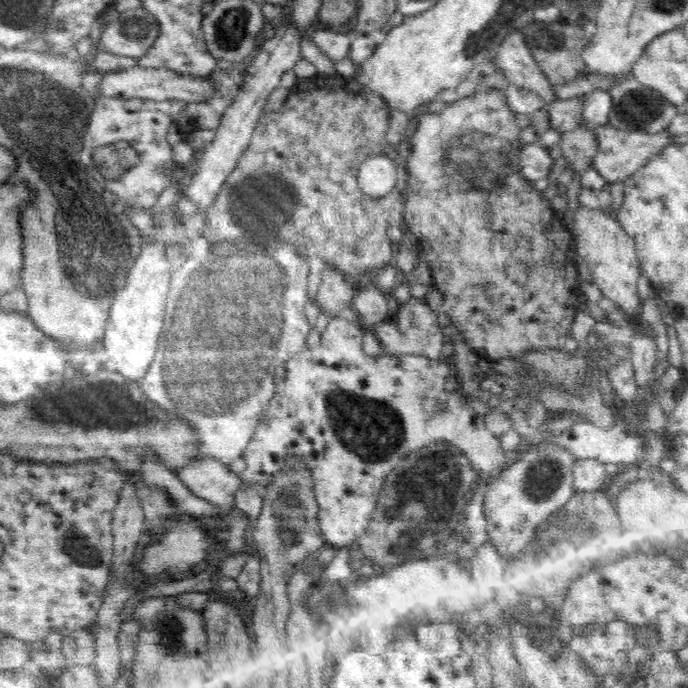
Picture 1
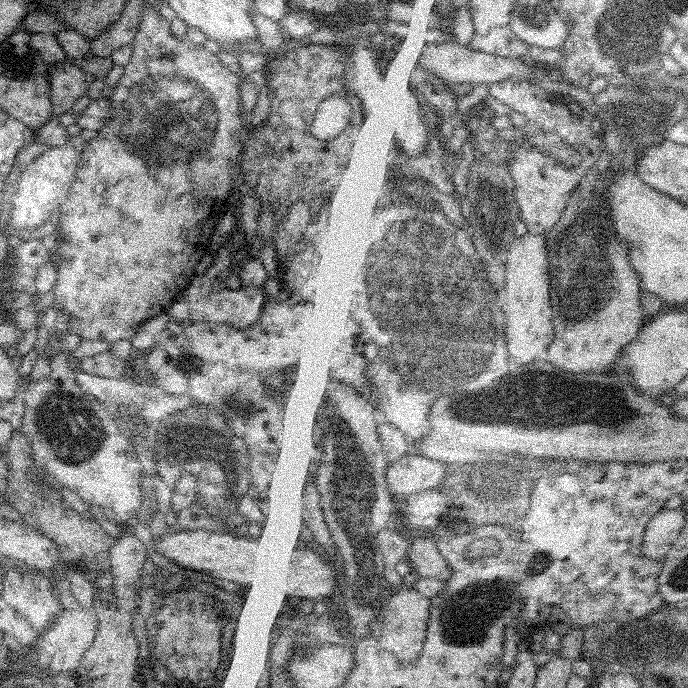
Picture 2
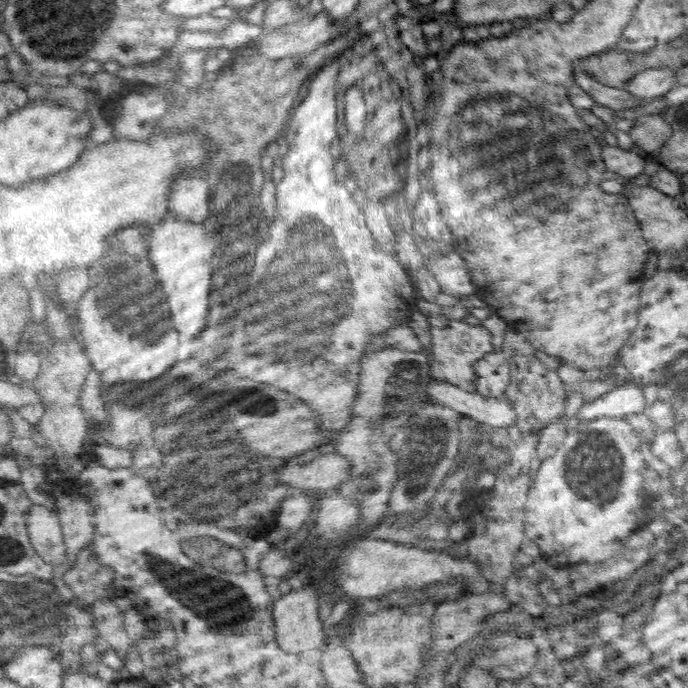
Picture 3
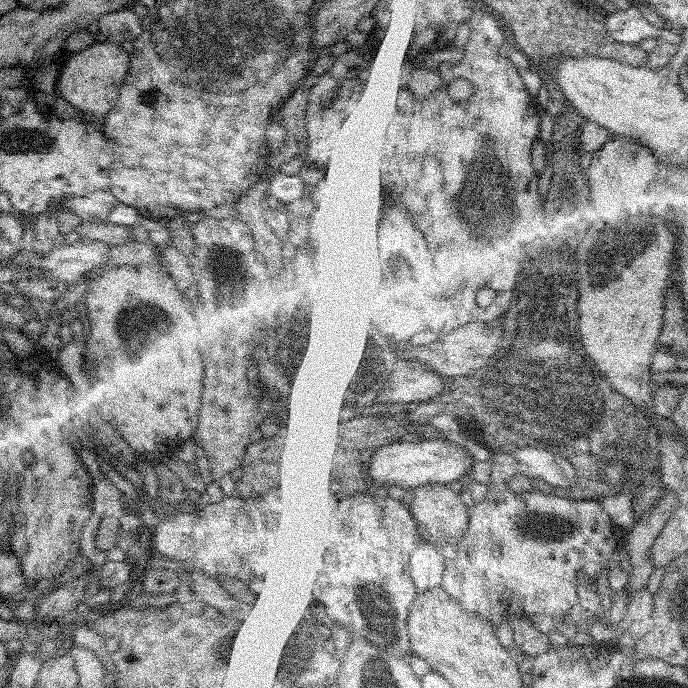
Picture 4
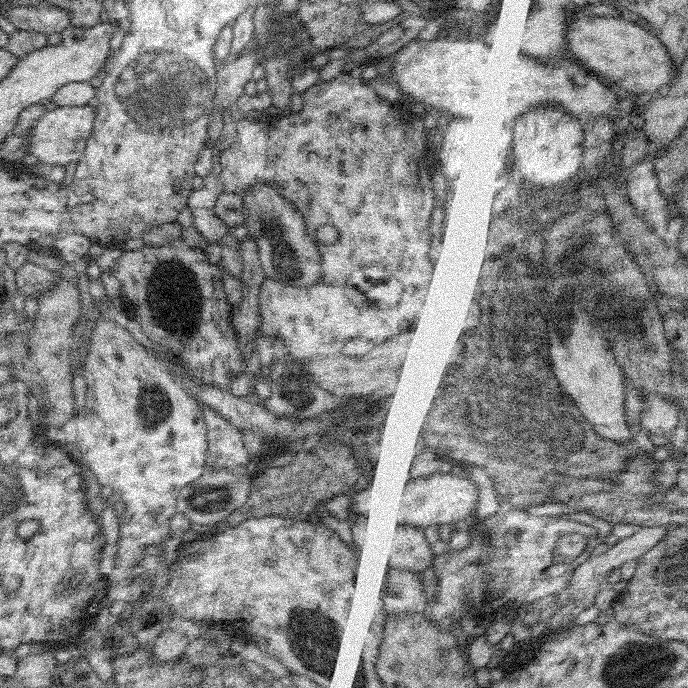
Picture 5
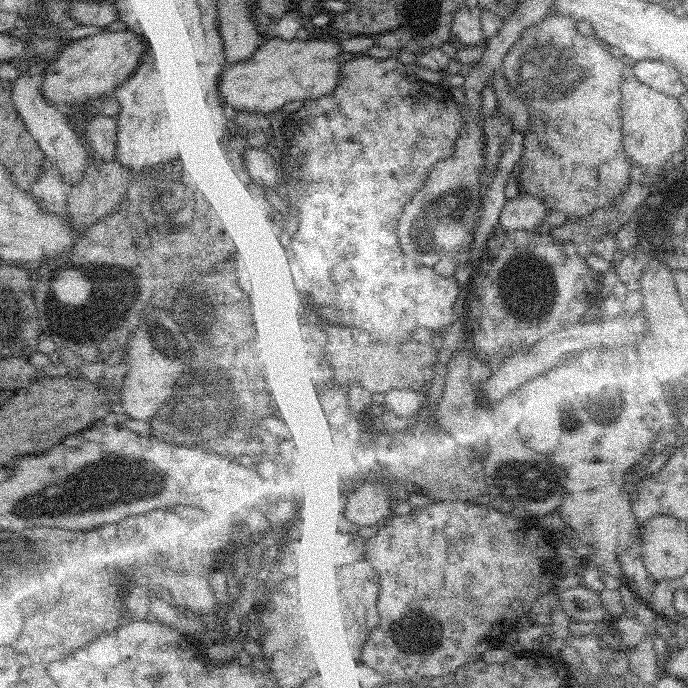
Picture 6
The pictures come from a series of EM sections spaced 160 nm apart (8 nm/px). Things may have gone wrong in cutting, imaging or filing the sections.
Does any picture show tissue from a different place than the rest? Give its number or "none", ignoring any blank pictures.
none

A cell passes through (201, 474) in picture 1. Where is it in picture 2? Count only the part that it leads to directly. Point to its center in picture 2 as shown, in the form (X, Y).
(413, 474)

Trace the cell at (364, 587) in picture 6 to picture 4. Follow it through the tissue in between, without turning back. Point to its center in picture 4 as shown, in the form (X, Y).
(466, 652)

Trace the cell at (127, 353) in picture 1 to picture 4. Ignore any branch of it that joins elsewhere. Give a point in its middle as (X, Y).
(618, 174)

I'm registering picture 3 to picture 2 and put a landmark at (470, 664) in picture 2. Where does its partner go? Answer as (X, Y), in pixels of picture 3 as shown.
(220, 664)

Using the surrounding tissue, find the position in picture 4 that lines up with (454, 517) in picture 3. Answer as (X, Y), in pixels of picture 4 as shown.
(265, 426)

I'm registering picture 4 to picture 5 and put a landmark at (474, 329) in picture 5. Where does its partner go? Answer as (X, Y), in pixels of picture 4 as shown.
(498, 308)

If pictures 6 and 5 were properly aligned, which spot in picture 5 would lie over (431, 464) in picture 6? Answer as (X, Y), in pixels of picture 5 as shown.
(290, 482)

